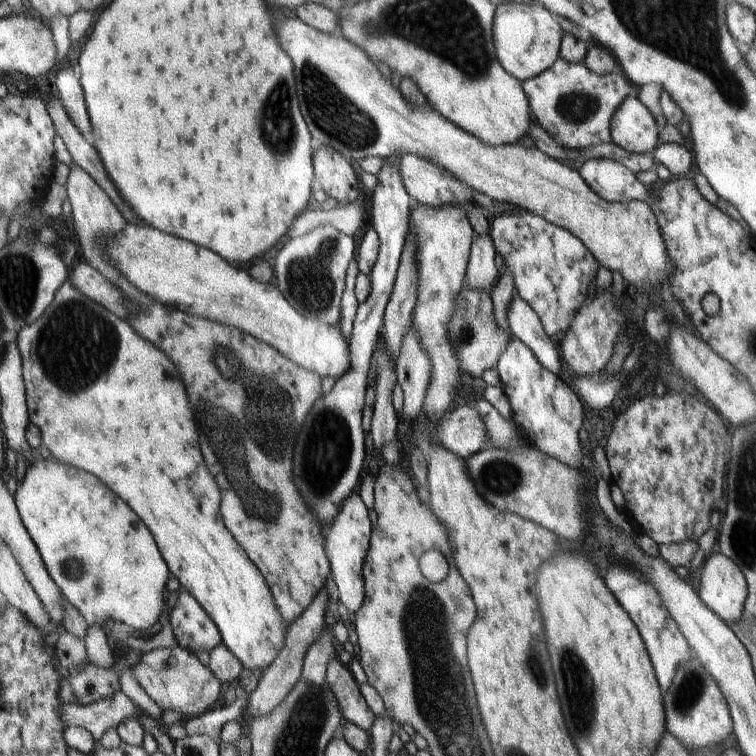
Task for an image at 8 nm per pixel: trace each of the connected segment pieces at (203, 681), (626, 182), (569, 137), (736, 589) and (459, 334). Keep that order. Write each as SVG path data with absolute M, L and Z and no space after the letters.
M180 645L159 647L144 656L132 667L132 676L142 686L152 702L162 708L163 712L172 710L185 720L204 714L220 700L220 682L218 678L202 664L195 654L184 650Z
M594 158L586 159L584 164L576 166L578 174L584 179L584 182L592 189L592 192L596 192L602 200L611 203L626 203L632 200L642 200L646 204L650 205L650 196L653 194L655 185L651 188L649 185L645 185L636 178L633 172L630 172L629 168L626 168L624 164L610 160L608 158Z
M558 60L542 74L521 83L534 119L545 131L568 150L588 150L590 146L610 143L610 120L635 87L623 73L598 76L586 68L584 61L570 64Z
M707 554L697 593L722 620L736 622L742 618L748 596L747 582L742 570L728 556Z
M466 287L458 294L454 316L450 318L446 332L450 336L450 344L454 344L454 352L458 356L458 368L472 376L482 376L485 370L495 369L502 352L508 348L508 344L513 339L510 331L498 328L494 320L490 294L476 292Z

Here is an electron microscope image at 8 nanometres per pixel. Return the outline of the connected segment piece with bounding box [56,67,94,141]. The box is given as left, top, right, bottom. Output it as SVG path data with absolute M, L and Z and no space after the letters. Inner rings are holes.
M66 67L56 76L56 86L60 94L60 103L68 118L76 126L78 132L88 141L94 138L91 122L88 116L84 93L80 81L74 76L73 68Z

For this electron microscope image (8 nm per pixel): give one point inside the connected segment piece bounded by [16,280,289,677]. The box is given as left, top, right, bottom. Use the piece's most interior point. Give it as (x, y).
(92, 384)

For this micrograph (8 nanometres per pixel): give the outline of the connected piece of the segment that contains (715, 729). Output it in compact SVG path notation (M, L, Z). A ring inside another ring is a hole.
M695 655L676 670L670 688L663 692L667 731L689 751L700 750L724 742L733 732L728 703L714 676L700 664Z

